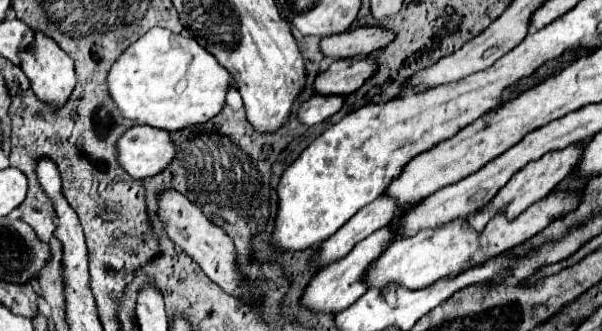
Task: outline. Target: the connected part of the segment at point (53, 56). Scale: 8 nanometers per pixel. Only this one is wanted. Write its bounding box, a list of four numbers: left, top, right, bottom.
[20,31,76,105]

